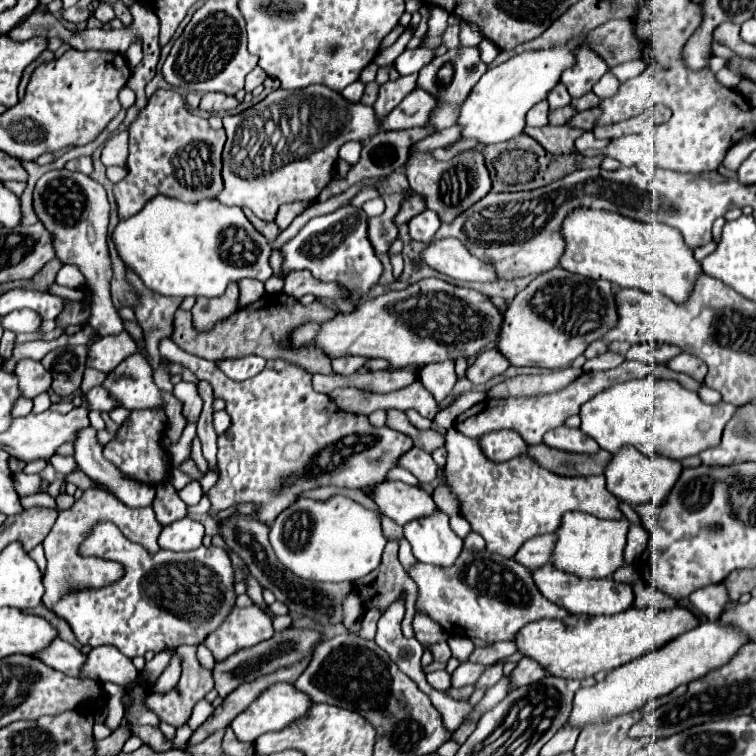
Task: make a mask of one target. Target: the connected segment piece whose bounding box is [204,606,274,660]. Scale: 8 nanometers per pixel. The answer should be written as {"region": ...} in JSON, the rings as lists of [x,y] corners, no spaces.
{"region":[[[234,608],[222,626],[204,640],[204,644],[212,650],[216,660],[224,660],[240,648],[268,640],[272,634],[272,620],[260,608]]]}

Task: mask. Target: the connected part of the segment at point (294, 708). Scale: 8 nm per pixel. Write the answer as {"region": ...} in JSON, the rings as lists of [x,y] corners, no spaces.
{"region":[[[280,682],[280,684],[272,684],[272,688],[266,688],[244,712],[240,712],[240,716],[236,716],[232,720],[230,726],[242,742],[254,742],[260,734],[282,730],[284,726],[290,726],[296,720],[306,718],[310,708],[312,708],[312,700],[308,700],[308,696],[304,696],[304,692],[300,692],[290,682]]]}

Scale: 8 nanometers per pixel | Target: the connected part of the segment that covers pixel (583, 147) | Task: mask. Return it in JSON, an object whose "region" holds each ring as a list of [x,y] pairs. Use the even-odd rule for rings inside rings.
{"region":[[[584,132],[582,136],[578,136],[574,140],[576,152],[584,152],[584,154],[588,154],[588,152],[602,152],[606,148],[606,144],[608,144],[608,140],[598,140],[598,138],[594,138],[592,132]]]}

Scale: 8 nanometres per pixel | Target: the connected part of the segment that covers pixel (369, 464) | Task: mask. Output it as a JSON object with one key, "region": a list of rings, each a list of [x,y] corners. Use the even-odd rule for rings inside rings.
{"region":[[[162,338],[158,348],[160,354],[168,360],[192,370],[198,380],[210,382],[214,388],[214,396],[226,402],[226,412],[232,420],[230,428],[218,438],[220,478],[208,490],[212,502],[210,510],[224,510],[236,502],[262,502],[262,508],[256,518],[264,524],[272,524],[272,520],[282,510],[286,510],[300,492],[308,492],[320,486],[364,488],[370,484],[378,484],[386,478],[386,472],[396,464],[396,460],[414,446],[410,436],[396,432],[388,426],[374,428],[368,424],[366,416],[344,412],[326,394],[314,392],[312,374],[302,370],[300,366],[288,364],[284,360],[268,360],[264,370],[252,376],[252,380],[234,382],[224,376],[224,372],[220,372],[214,362],[184,352],[170,338]]]}

